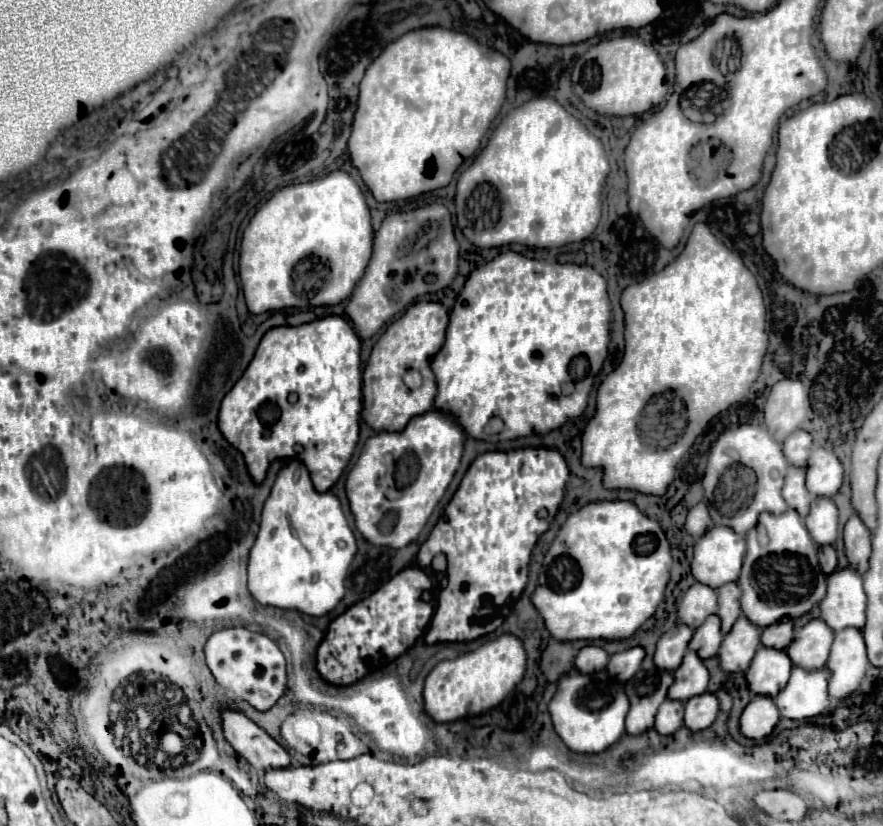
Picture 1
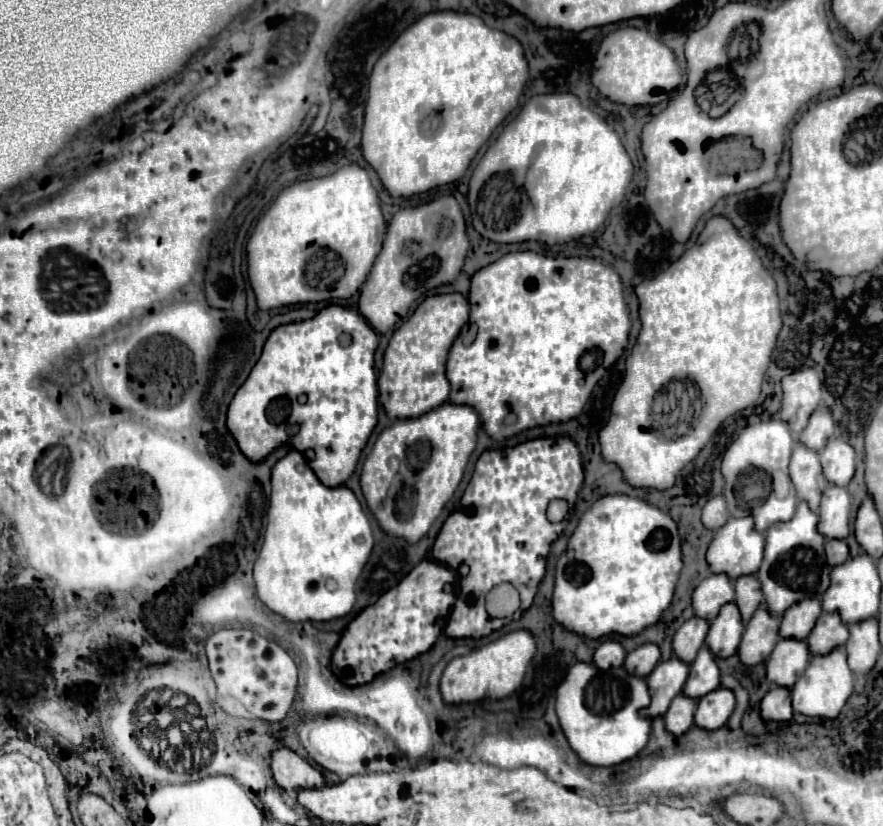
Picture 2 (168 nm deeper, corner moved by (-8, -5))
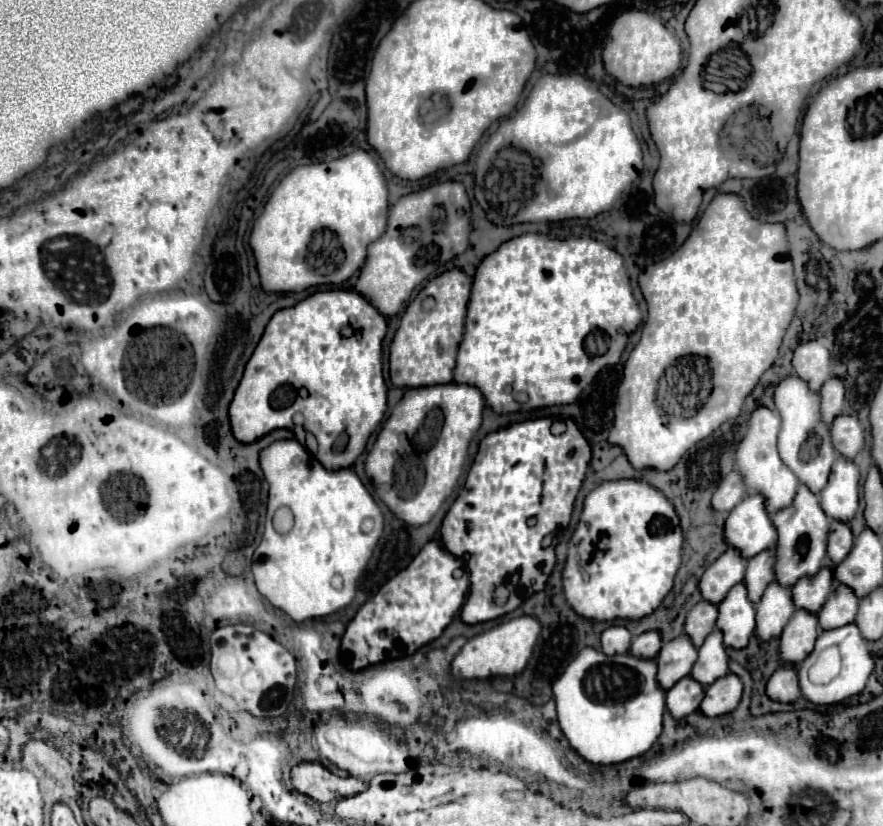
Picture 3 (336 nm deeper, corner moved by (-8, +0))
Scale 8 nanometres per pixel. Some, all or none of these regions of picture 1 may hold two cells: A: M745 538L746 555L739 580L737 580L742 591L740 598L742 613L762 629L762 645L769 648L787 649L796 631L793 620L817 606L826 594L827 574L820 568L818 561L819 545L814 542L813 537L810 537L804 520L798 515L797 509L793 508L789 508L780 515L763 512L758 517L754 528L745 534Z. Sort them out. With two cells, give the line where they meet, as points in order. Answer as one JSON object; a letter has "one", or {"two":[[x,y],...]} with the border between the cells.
{"A":{"two":[[793,619],[782,617],[762,629]]}}

